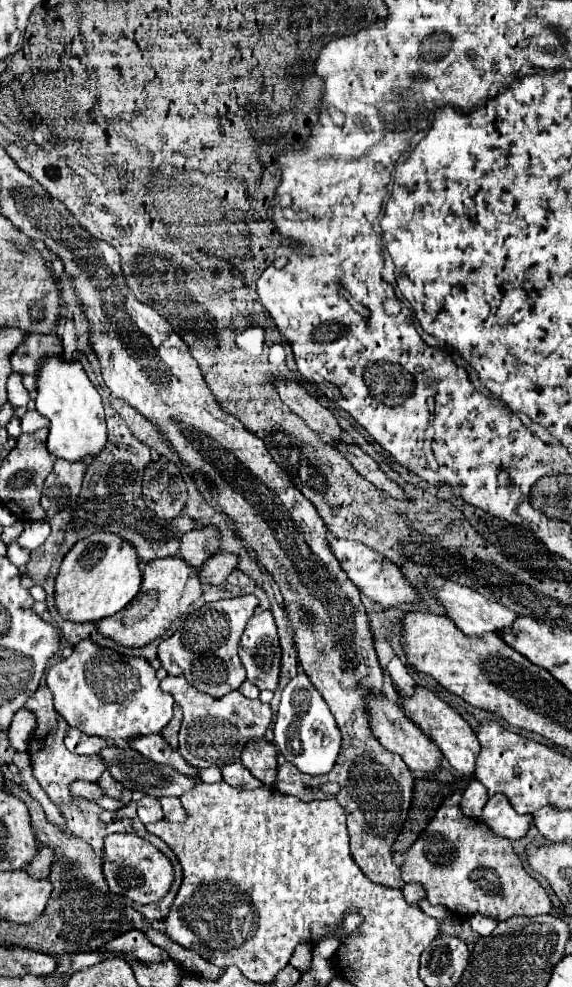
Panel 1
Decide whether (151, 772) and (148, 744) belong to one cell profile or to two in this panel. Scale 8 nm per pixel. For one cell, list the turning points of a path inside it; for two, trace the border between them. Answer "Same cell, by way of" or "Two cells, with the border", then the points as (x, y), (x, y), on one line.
Two cells, with the border (128, 740), (131, 749), (138, 751), (147, 759), (151, 759), (155, 763), (170, 765), (177, 769), (177, 771), (190, 775), (199, 783)

